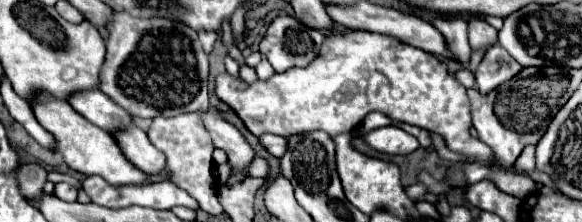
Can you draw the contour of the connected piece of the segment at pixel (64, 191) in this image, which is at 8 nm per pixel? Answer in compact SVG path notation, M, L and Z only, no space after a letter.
M56 183L54 187L54 195L62 201L76 201L78 197L78 187L70 185L70 183Z

